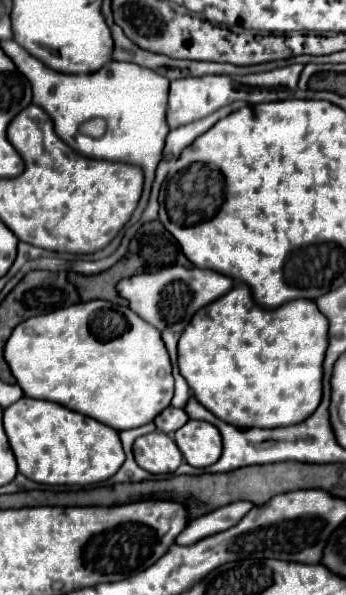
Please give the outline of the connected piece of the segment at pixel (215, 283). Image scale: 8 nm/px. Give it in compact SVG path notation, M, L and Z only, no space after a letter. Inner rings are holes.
M167 266L157 272L147 272L147 274L137 274L131 278L125 278L117 284L117 292L129 300L129 308L137 312L143 320L147 320L151 326L157 330L163 330L163 342L167 346L167 352L173 362L173 376L175 376L175 396L171 406L175 408L185 408L187 400L191 398L191 390L187 380L179 374L177 370L177 340L181 336L181 330L189 324L193 314L201 310L203 306L215 302L223 294L227 294L233 288L233 280L229 276L223 276L215 270L201 270L201 268L183 268L183 266Z

